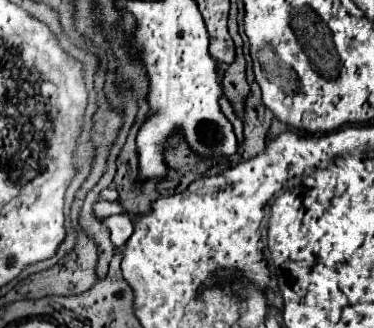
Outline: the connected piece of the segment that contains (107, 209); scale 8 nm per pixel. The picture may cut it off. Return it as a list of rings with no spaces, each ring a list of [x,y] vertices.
[[[99,201],[94,205],[93,212],[96,217],[103,219],[113,214],[124,214],[126,211],[124,207],[120,205],[120,201]]]

